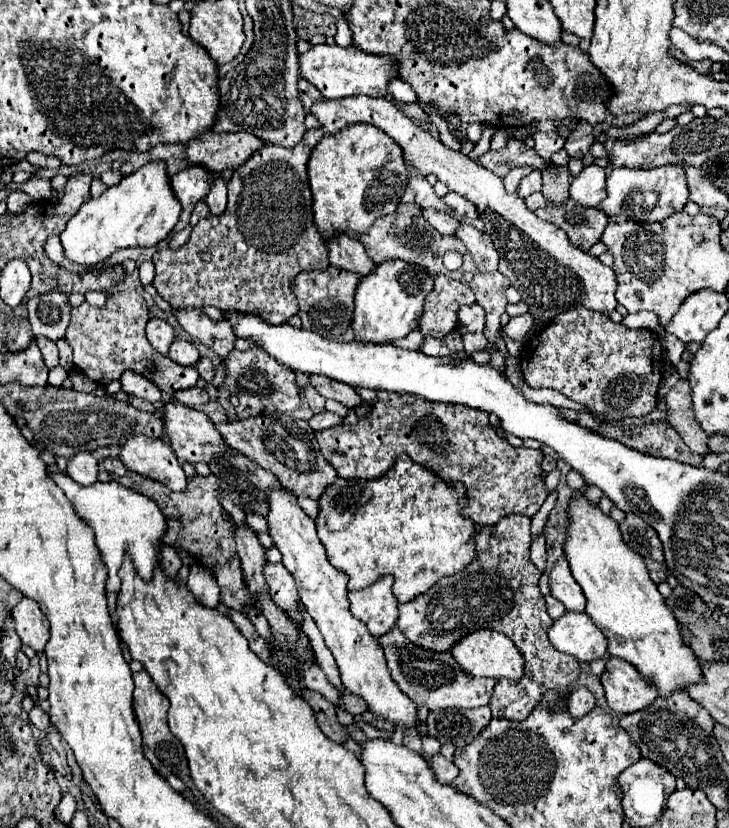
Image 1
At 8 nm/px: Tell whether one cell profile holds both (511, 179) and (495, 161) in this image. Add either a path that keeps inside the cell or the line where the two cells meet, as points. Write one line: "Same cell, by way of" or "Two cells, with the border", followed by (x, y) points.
Two cells, with the border (503, 179), (504, 176), (508, 174), (508, 172), (512, 171), (512, 168), (517, 168), (520, 166), (529, 166), (534, 167), (535, 169)

